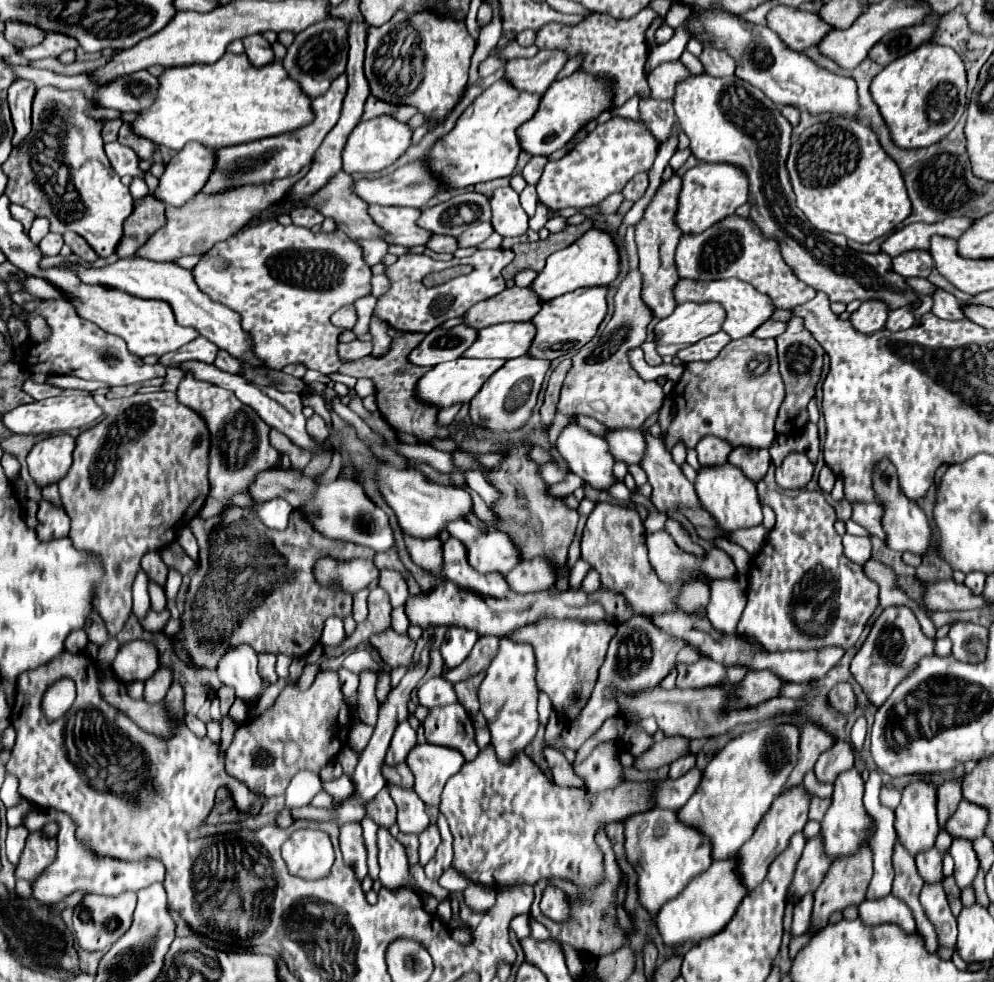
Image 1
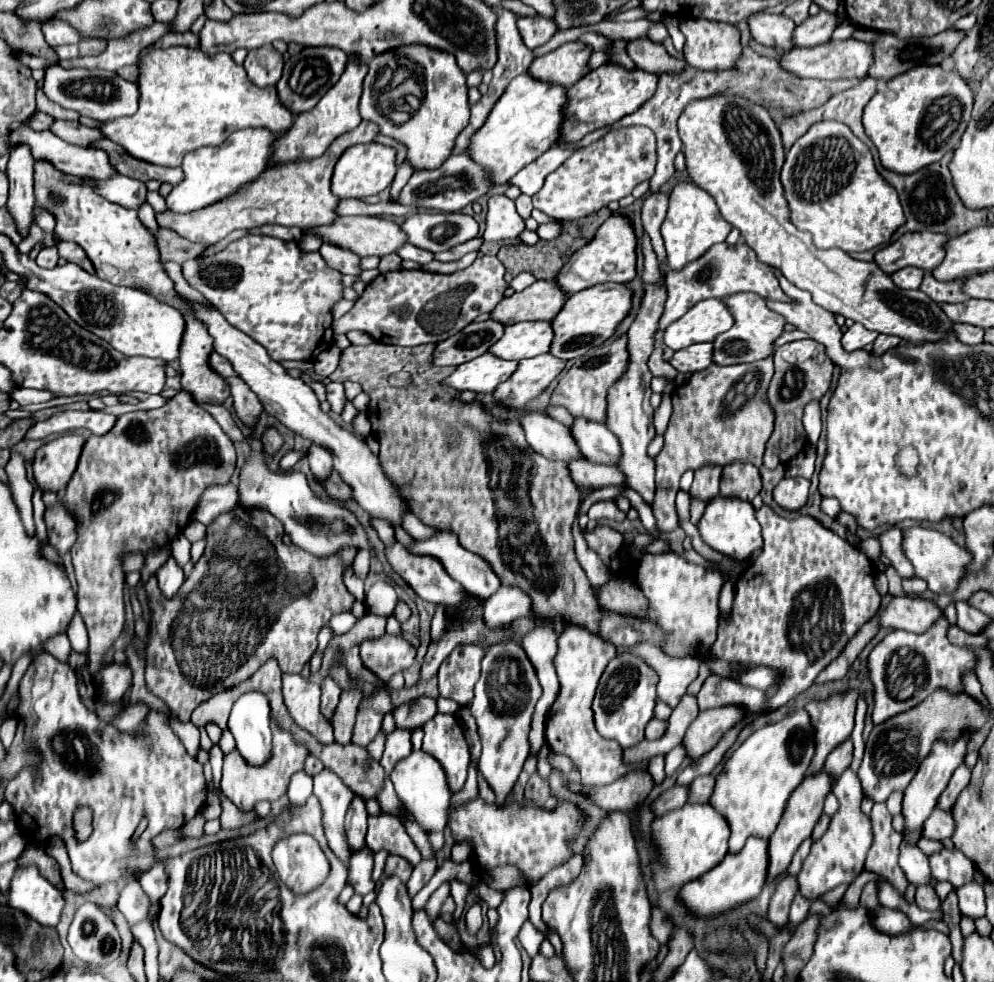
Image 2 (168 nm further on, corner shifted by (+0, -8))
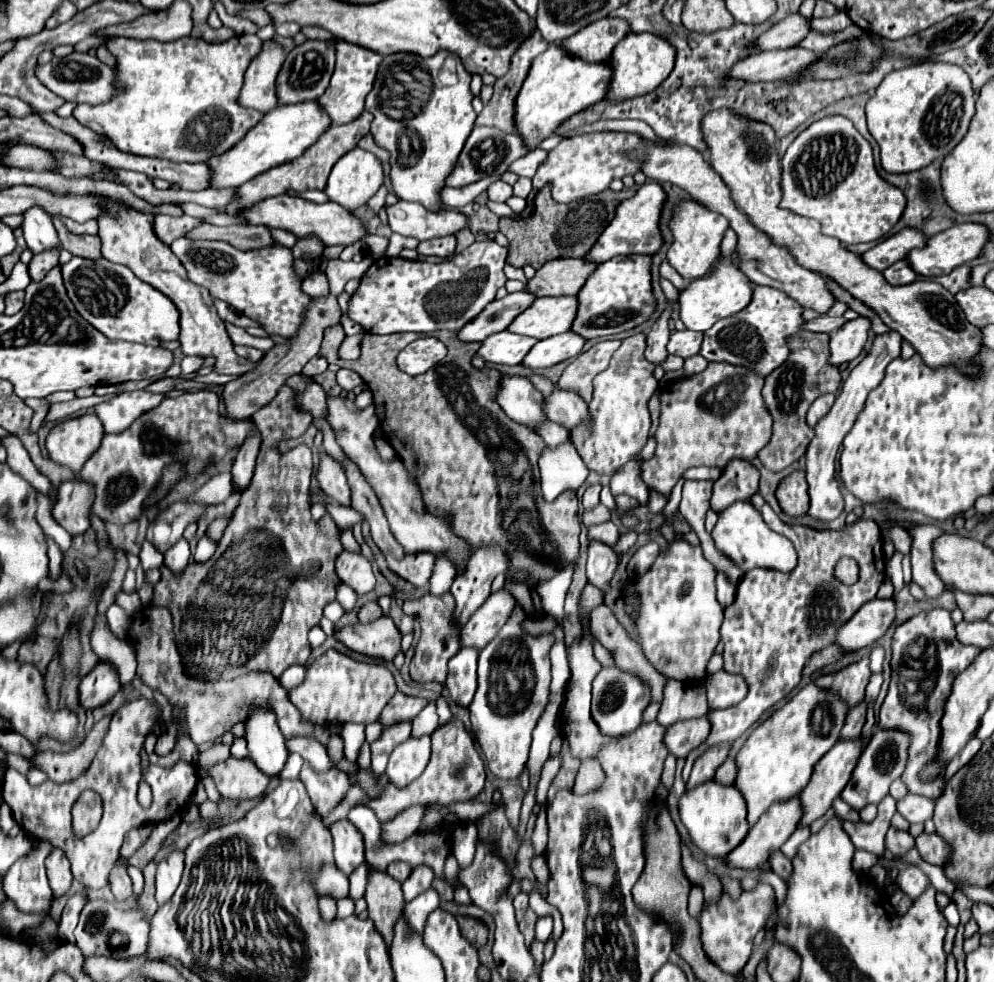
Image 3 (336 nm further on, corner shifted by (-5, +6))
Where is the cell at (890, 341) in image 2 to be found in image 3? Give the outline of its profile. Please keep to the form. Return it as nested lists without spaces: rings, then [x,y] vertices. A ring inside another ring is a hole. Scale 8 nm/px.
[[[897,332],[891,334],[883,334],[883,338],[875,338],[873,348],[869,350],[869,354],[861,360],[861,364],[851,372],[851,376],[843,382],[841,386],[841,394],[837,396],[833,408],[829,410],[829,414],[817,422],[815,426],[815,438],[811,442],[811,446],[807,448],[807,484],[809,484],[809,498],[811,498],[811,506],[809,506],[809,516],[819,520],[819,522],[831,522],[835,520],[839,514],[843,514],[845,510],[845,500],[841,494],[841,486],[837,482],[835,476],[835,456],[837,456],[837,448],[841,446],[843,438],[847,436],[847,432],[851,430],[855,418],[859,416],[859,412],[865,406],[867,394],[879,386],[879,382],[885,376],[885,368],[891,360],[895,360],[901,352],[901,336]]]

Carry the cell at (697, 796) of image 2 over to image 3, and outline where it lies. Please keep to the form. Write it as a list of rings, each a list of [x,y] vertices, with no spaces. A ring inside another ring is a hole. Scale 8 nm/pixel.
[[[727,758],[727,762],[723,766],[719,766],[719,770],[715,772],[715,780],[717,782],[725,782],[725,784],[733,784],[735,778],[737,778],[735,758]]]

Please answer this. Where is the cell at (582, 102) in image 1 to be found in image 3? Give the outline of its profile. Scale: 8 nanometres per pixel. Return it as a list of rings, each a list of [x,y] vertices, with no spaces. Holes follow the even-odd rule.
[[[641,32],[641,34],[629,34],[615,46],[611,58],[611,68],[615,70],[615,78],[611,80],[611,90],[607,92],[607,98],[635,98],[639,94],[647,94],[655,90],[673,70],[675,66],[675,48],[665,36]]]

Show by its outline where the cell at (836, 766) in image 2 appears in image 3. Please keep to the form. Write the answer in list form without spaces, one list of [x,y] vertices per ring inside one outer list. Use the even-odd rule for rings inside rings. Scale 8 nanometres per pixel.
[[[863,698],[859,704],[855,704],[855,706],[849,710],[849,714],[847,714],[847,722],[845,722],[845,726],[843,726],[843,734],[841,734],[843,740],[855,740],[855,738],[861,734],[863,724],[865,724],[867,704],[869,704],[869,702]]]

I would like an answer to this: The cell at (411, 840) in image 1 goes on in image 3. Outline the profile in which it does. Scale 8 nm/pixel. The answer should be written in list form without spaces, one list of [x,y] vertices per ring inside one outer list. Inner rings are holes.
[[[393,862],[391,866],[387,866],[387,872],[389,872],[389,876],[393,876],[395,880],[403,882],[403,880],[411,874],[411,868],[409,868],[409,866],[403,866],[403,862]]]

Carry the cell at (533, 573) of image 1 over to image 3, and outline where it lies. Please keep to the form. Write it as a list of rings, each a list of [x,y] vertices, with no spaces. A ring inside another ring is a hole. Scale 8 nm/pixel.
[[[505,588],[491,594],[487,602],[459,630],[459,646],[483,650],[487,642],[491,642],[491,638],[495,638],[495,634],[507,622],[513,608],[515,598]]]

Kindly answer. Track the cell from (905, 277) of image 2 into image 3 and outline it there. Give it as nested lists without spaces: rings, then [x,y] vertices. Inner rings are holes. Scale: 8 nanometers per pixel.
[[[905,260],[891,264],[887,270],[883,270],[883,276],[891,286],[903,286],[917,280],[917,274],[911,270],[911,266],[907,266]]]

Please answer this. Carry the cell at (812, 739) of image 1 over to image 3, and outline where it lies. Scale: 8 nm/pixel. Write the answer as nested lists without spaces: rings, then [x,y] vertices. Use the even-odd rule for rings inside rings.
[[[861,658],[859,662],[849,664],[833,674],[823,674],[815,678],[815,684],[821,688],[837,690],[849,706],[855,706],[855,702],[859,702],[859,698],[865,696],[865,686],[869,682],[869,676],[871,676],[869,658]]]

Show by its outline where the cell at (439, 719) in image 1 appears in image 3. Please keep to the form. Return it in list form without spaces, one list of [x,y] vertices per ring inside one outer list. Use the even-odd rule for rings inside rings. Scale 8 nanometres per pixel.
[[[451,720],[447,726],[437,728],[431,734],[431,738],[433,738],[431,760],[429,760],[425,772],[419,776],[419,780],[411,782],[405,788],[395,788],[395,786],[387,784],[383,796],[375,798],[375,800],[369,800],[357,786],[351,788],[347,792],[347,796],[335,806],[335,810],[331,810],[331,816],[321,816],[321,822],[325,822],[325,828],[329,828],[333,822],[345,818],[347,810],[351,810],[351,806],[355,806],[355,804],[367,804],[377,814],[377,818],[383,820],[383,818],[391,818],[391,814],[397,814],[399,810],[403,810],[403,806],[413,806],[413,804],[445,806],[451,802],[473,800],[483,790],[483,784],[485,784],[485,766],[483,766],[479,752],[473,746],[473,738],[467,734],[467,730],[463,728],[463,724],[459,720]]]

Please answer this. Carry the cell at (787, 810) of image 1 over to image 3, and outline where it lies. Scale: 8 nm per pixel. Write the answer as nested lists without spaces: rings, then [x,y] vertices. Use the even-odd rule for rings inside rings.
[[[861,736],[855,740],[839,740],[821,760],[819,766],[815,766],[815,774],[811,776],[811,782],[805,786],[805,790],[799,794],[799,800],[803,804],[803,818],[801,824],[811,824],[813,820],[821,818],[833,804],[833,800],[841,794],[841,790],[845,788],[845,784],[851,778],[853,768],[857,766],[857,760],[863,752],[863,742]]]

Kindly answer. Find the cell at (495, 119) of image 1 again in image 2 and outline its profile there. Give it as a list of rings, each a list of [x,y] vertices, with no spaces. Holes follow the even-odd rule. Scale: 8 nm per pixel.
[[[528,74],[516,76],[490,110],[482,128],[472,134],[466,154],[490,174],[492,186],[508,184],[514,174],[556,144],[564,104],[566,88],[532,80]]]

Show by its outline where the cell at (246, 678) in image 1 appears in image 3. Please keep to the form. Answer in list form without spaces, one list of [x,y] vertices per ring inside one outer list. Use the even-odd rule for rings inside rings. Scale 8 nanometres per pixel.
[[[251,710],[245,730],[253,762],[267,776],[279,778],[289,754],[285,748],[285,738],[275,722],[275,714],[269,710]]]

